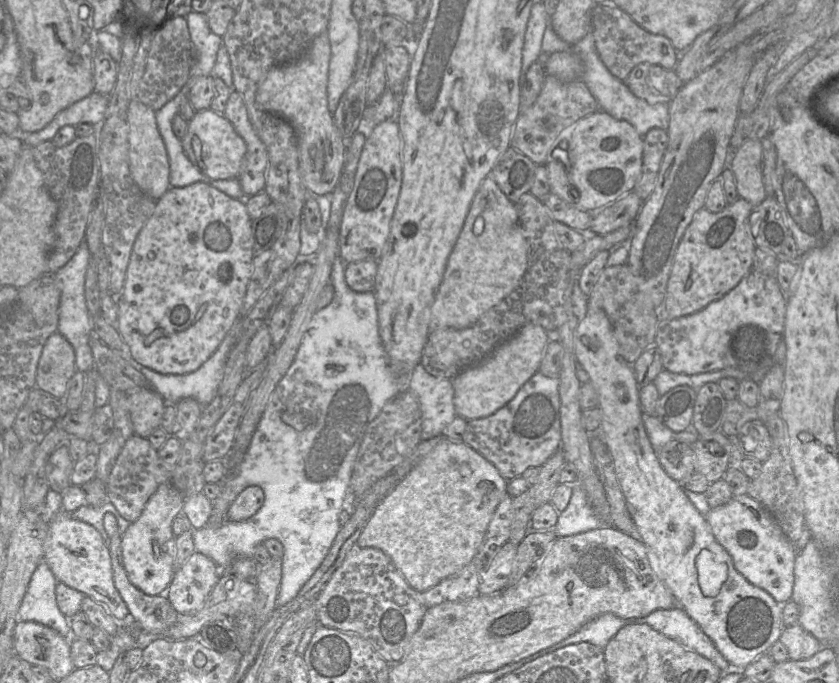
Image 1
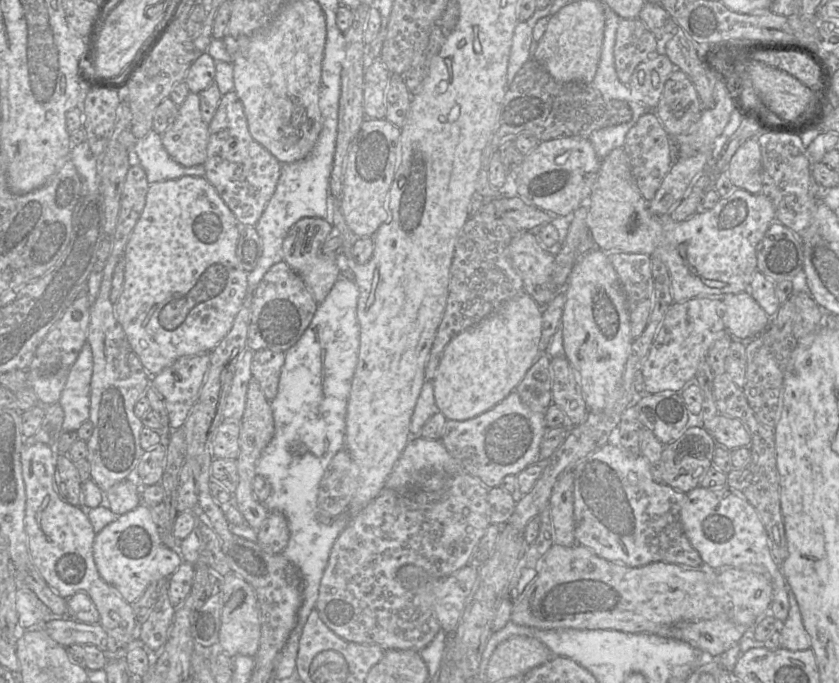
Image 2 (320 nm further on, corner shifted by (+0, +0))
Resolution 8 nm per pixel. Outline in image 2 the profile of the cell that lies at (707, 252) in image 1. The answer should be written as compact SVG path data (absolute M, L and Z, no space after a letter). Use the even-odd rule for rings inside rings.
M623 147L613 149L601 160L598 176L588 199L587 226L595 247L607 254L643 253L660 259L669 271L671 295L675 303L710 295L749 291L753 276L758 271L756 246L775 221L775 209L769 198L762 193L752 194L741 188L734 189L728 197L720 198L713 208L699 210L682 222L661 221L650 212L648 202L641 195Z

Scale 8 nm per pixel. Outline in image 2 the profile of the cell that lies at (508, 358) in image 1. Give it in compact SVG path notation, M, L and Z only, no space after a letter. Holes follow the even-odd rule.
M527 293L504 302L492 314L457 334L445 347L432 380L434 398L447 420L465 421L488 411L516 389L539 356L542 308Z

